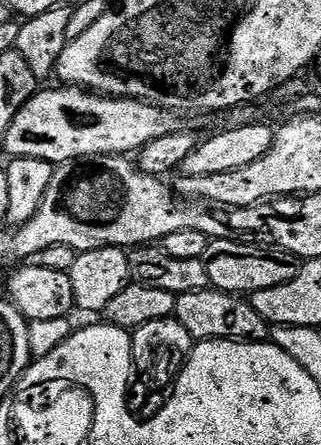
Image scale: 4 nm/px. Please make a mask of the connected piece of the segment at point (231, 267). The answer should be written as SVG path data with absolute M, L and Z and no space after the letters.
M213 239L208 243L202 259L206 266L209 285L220 292L233 294L251 294L258 290L270 290L270 286L282 286L282 282L290 282L294 278L298 278L302 263L301 257L275 246L265 246L260 242L217 239Z

